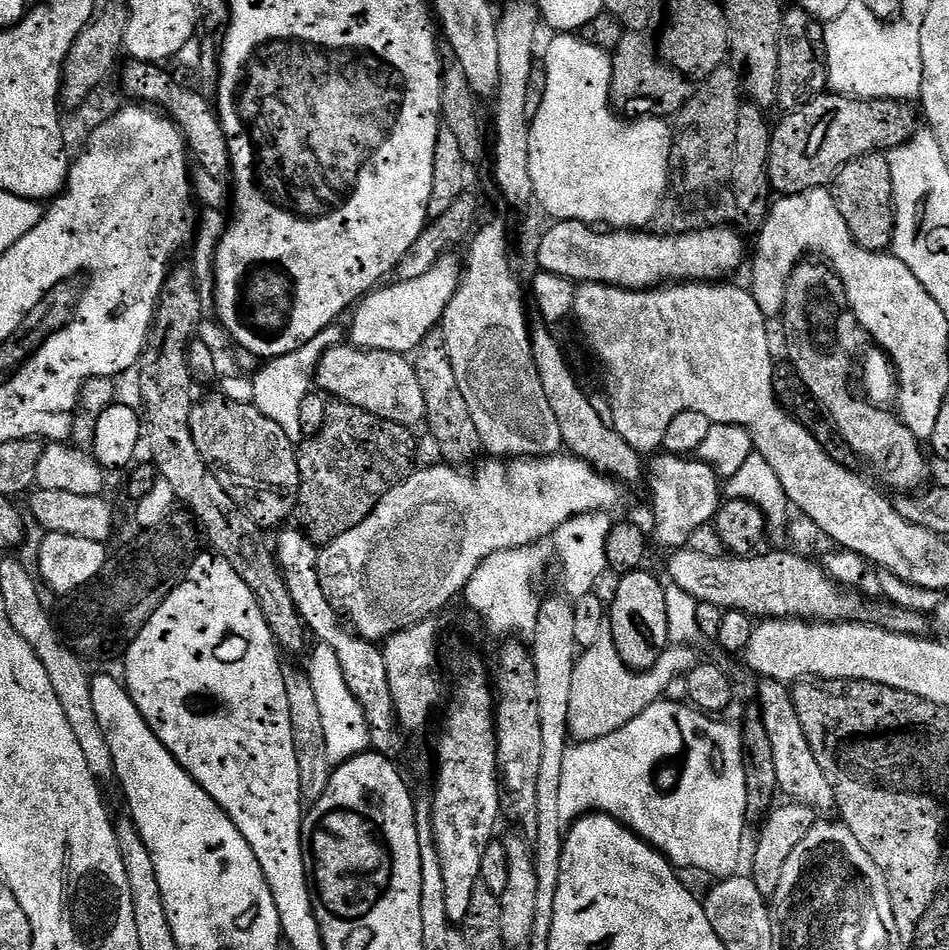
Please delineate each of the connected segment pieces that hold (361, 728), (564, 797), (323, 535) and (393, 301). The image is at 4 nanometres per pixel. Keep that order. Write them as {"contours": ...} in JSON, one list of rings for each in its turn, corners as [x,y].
{"contours":[[[[317,643],[312,652],[312,668],[315,693],[319,696],[319,706],[323,710],[323,729],[326,730],[326,750],[332,755],[333,761],[343,762],[361,752],[369,751],[372,742],[372,729],[363,706],[353,694],[346,678],[342,662],[338,654],[329,644]]],[[[661,698],[651,704],[642,714],[638,714],[622,730],[614,734],[606,734],[606,738],[576,742],[569,747],[565,754],[562,767],[562,787],[559,789],[559,811],[565,822],[575,822],[581,816],[600,813],[613,816],[622,824],[627,824],[636,835],[641,836],[645,842],[657,848],[662,855],[668,857],[677,869],[697,868],[712,878],[727,878],[737,875],[740,864],[740,851],[744,848],[744,820],[749,819],[748,798],[746,794],[746,770],[744,769],[744,737],[739,727],[731,728],[723,724],[723,719],[713,718],[687,703],[676,703],[667,698]]],[[[333,399],[329,403],[328,409],[326,410],[326,422],[322,430],[318,433],[309,435],[308,441],[303,445],[302,443],[298,448],[298,455],[300,457],[300,502],[299,507],[304,508],[304,524],[303,527],[306,529],[309,536],[312,537],[313,541],[317,545],[323,546],[329,544],[332,540],[337,540],[342,534],[346,534],[346,530],[354,530],[354,526],[358,526],[370,513],[378,506],[378,502],[382,502],[382,498],[388,493],[396,484],[401,484],[405,478],[411,476],[414,469],[417,467],[416,464],[416,440],[414,437],[413,429],[403,428],[400,424],[395,424],[389,420],[383,420],[378,418],[374,414],[370,414],[366,410],[362,410],[358,406],[353,404],[347,404],[344,400]]],[[[452,254],[441,256],[430,274],[422,274],[422,278],[392,282],[365,296],[351,313],[351,343],[358,348],[373,348],[379,352],[415,353],[420,343],[443,321],[445,310],[460,289],[462,264],[454,257]]]]}

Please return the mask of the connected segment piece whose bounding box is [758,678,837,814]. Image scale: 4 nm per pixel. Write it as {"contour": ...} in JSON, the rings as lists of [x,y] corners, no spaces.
{"contour":[[[764,678],[760,683],[760,701],[758,707],[766,722],[766,734],[770,734],[770,743],[774,745],[774,771],[778,773],[778,786],[789,801],[807,804],[817,813],[828,814],[837,807],[836,789],[828,781],[828,775],[822,770],[818,758],[811,749],[802,726],[802,718],[796,709],[792,697],[793,689],[787,683]]]}

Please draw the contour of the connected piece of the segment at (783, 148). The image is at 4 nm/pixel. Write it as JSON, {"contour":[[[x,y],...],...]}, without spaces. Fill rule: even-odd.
{"contour":[[[825,94],[816,96],[807,104],[799,105],[788,117],[772,130],[772,154],[770,157],[770,179],[773,189],[785,196],[802,194],[806,190],[828,188],[847,164],[869,154],[884,154],[911,140],[918,131],[918,112],[908,102],[899,100],[858,100],[855,96]]]}

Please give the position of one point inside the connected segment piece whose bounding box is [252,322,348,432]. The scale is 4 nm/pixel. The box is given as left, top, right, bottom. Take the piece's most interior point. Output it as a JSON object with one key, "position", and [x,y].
{"position":[280,386]}

